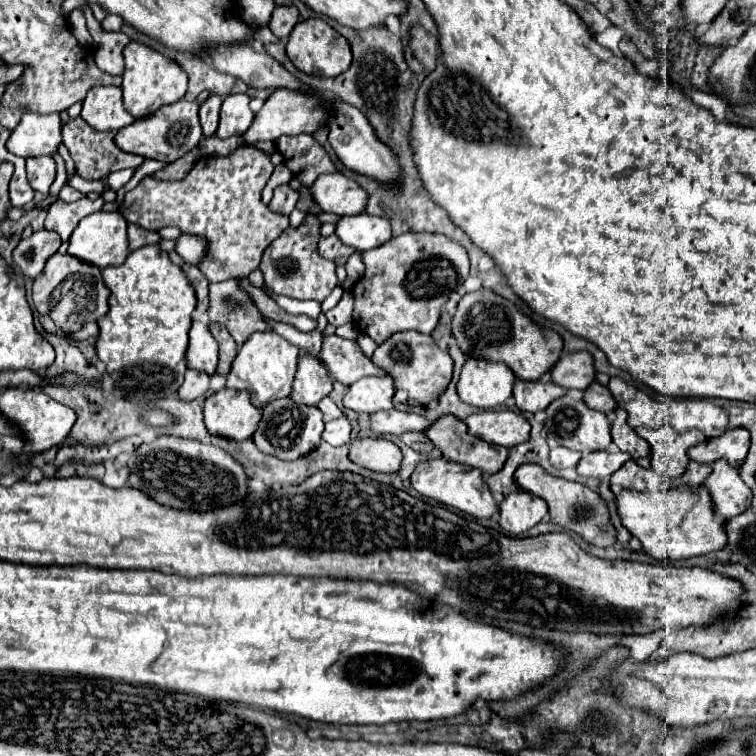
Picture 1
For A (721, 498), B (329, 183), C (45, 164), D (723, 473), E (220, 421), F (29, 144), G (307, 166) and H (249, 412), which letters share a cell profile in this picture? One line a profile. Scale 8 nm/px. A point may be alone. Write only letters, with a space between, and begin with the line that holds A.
A D
B
C
E H
F
G

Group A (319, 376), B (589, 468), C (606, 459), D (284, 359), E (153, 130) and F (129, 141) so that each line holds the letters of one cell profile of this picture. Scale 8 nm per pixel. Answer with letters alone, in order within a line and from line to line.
A
B C
D
E F

